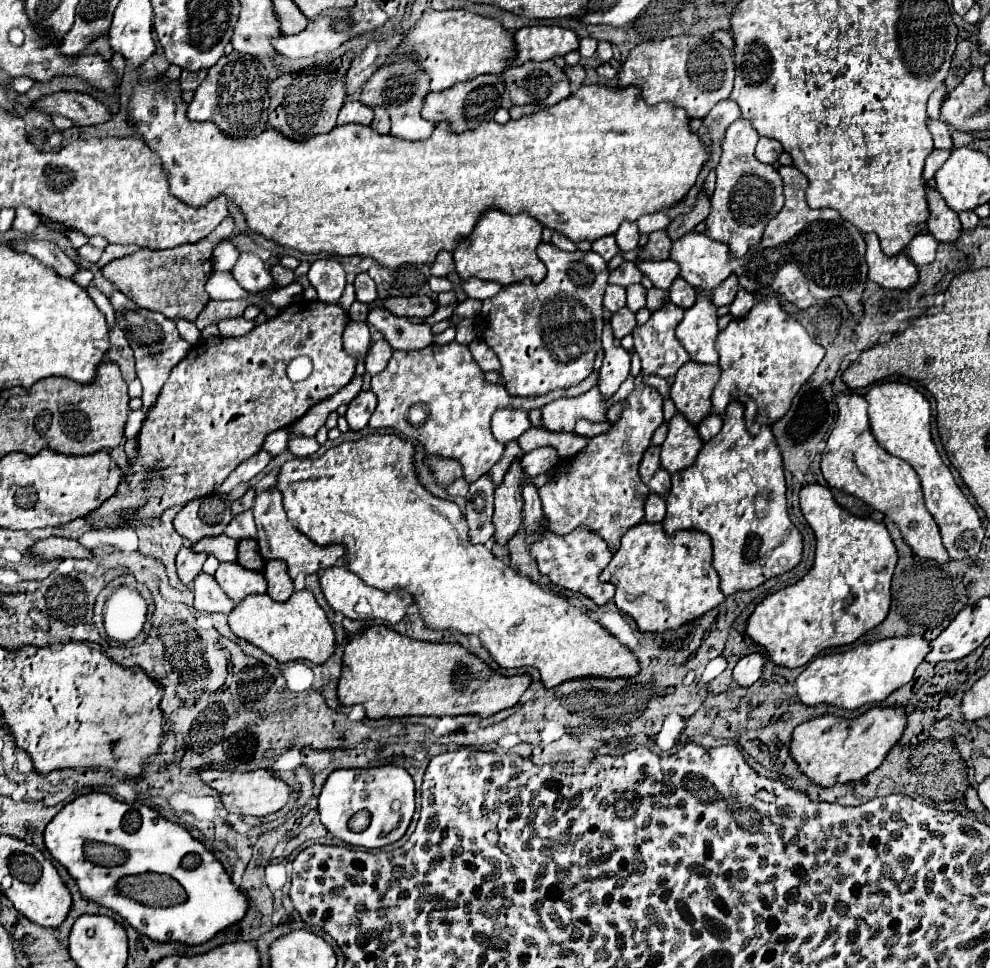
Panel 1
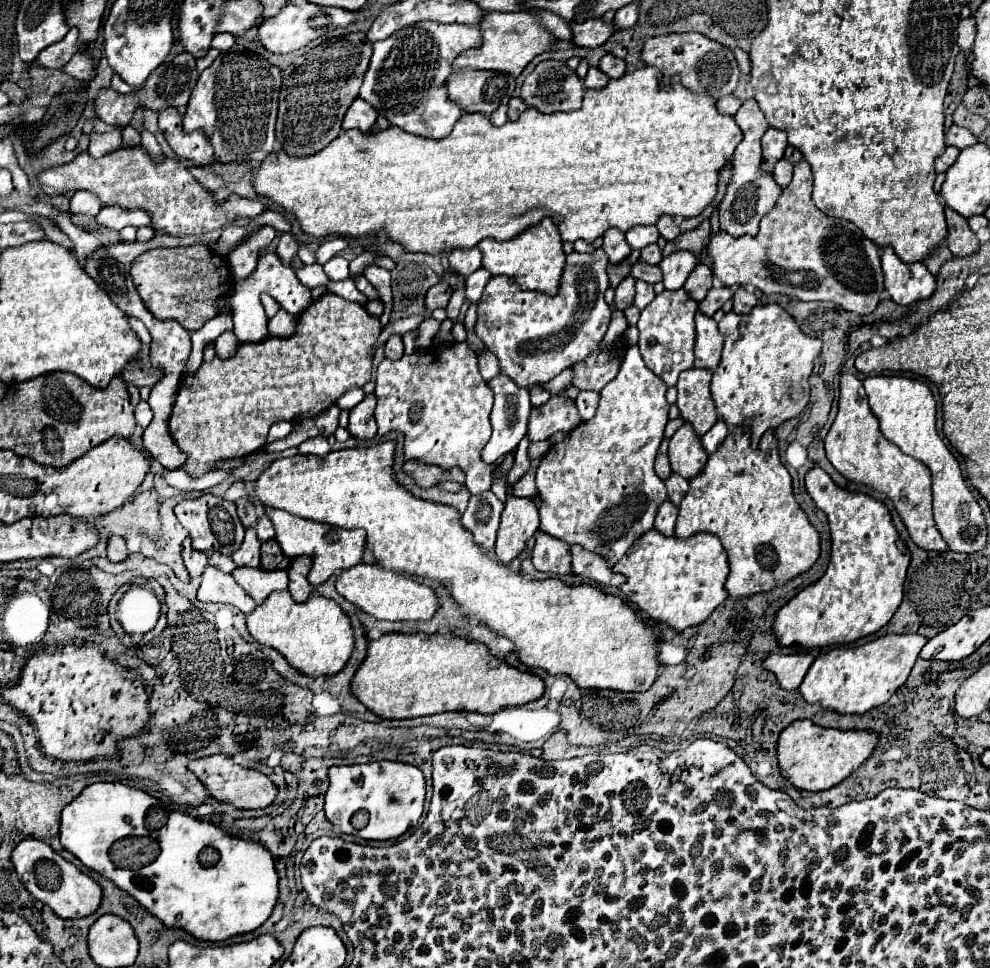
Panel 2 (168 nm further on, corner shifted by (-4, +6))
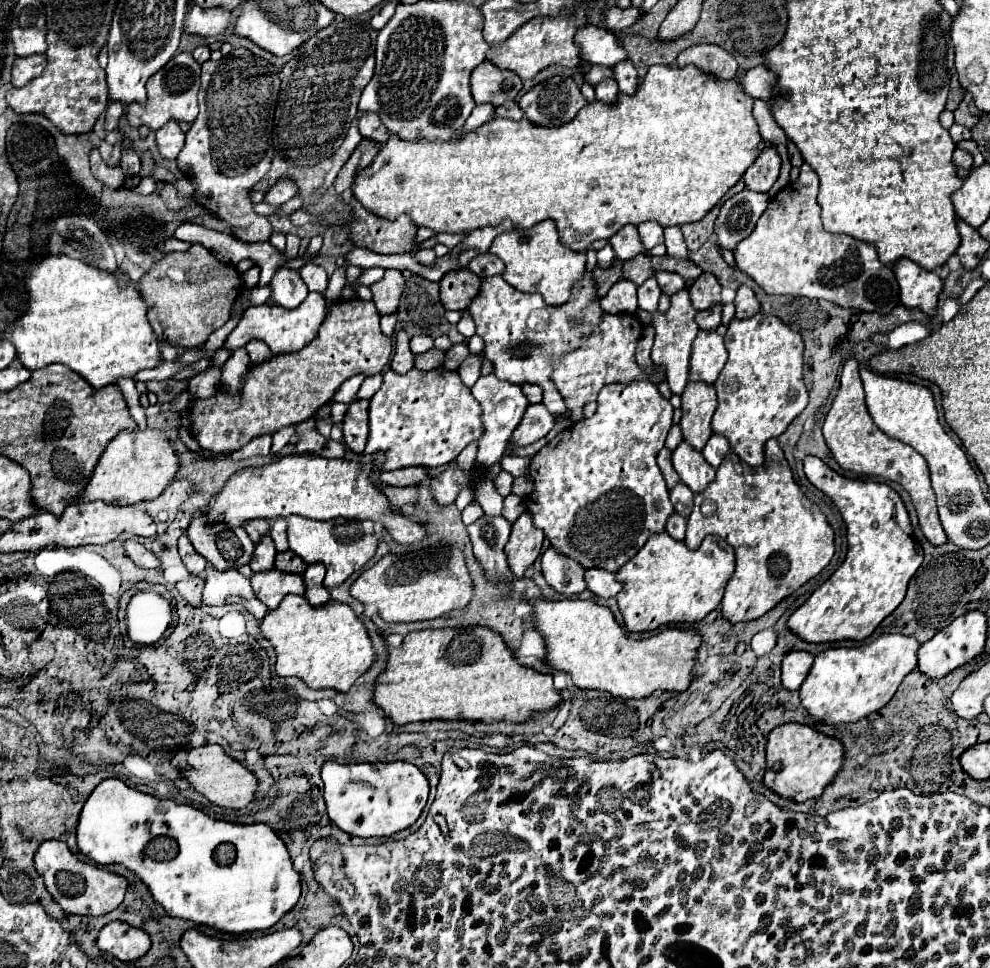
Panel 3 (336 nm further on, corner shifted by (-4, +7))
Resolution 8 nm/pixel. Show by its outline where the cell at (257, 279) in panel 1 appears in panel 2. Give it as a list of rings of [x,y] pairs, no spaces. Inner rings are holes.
[[[266,253],[258,261],[256,271],[246,279],[236,281],[230,293],[230,307],[234,313],[234,335],[240,341],[264,341],[264,337],[268,337],[268,329],[266,329],[268,317],[260,303],[262,293],[268,293],[274,301],[280,303],[282,309],[286,309],[288,313],[296,313],[296,315],[300,315],[312,303],[310,289],[300,283],[300,279],[296,277],[296,271],[284,265],[276,253]]]

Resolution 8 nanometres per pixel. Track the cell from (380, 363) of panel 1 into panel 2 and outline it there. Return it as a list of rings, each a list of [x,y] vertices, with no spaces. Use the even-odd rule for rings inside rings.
[[[392,335],[392,337],[386,341],[384,353],[386,353],[386,357],[388,357],[388,359],[400,359],[400,357],[404,355],[402,337],[400,337],[400,335]]]

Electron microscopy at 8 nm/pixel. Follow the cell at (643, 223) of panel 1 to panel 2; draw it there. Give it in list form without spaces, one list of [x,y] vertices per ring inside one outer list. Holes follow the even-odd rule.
[[[664,215],[664,217],[656,223],[656,227],[658,227],[660,235],[662,235],[666,241],[672,241],[672,239],[676,239],[676,237],[680,235],[680,229],[678,229],[676,221],[674,221],[670,215]]]

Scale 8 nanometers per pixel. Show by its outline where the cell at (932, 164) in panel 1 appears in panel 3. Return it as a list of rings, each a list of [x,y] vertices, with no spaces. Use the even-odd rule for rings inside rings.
[[[956,148],[954,156],[952,156],[952,162],[954,162],[956,168],[968,168],[968,166],[972,166],[972,156],[968,152]]]

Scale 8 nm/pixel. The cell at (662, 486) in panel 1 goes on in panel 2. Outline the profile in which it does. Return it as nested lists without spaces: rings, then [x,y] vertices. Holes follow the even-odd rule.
[[[670,475],[668,479],[666,479],[666,489],[668,489],[668,499],[678,507],[680,505],[680,501],[684,499],[684,495],[688,493],[688,481],[684,479],[684,477],[680,477],[680,475]]]

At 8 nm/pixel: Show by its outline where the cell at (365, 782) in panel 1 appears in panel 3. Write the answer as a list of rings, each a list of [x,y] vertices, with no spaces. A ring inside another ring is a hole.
[[[410,762],[338,764],[322,766],[324,800],[328,818],[348,834],[362,838],[386,838],[412,826],[428,800],[428,780]]]

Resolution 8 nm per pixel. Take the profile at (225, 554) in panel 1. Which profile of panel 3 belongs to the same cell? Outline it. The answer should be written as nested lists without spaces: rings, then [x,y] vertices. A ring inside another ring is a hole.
[[[266,534],[266,536],[260,538],[260,542],[256,542],[254,552],[250,556],[250,568],[252,568],[252,572],[272,570],[274,568],[274,556],[276,556],[276,548],[272,544],[272,538]]]

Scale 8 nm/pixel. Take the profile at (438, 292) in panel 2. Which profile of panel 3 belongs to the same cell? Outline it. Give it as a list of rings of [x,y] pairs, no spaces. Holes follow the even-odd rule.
[[[452,270],[440,280],[440,302],[446,310],[468,308],[480,288],[480,278],[470,270]]]

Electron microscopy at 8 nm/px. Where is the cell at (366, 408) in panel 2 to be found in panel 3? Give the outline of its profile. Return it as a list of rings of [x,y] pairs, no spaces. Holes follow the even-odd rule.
[[[356,400],[350,404],[344,416],[344,442],[352,452],[362,452],[368,442],[368,400]]]

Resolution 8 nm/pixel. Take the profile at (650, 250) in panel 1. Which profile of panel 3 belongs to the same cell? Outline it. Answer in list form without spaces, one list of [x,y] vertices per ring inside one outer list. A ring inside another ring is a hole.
[[[638,254],[636,258],[624,262],[624,278],[632,280],[634,284],[642,284],[644,280],[648,280],[652,276],[652,266],[650,266],[650,254]]]

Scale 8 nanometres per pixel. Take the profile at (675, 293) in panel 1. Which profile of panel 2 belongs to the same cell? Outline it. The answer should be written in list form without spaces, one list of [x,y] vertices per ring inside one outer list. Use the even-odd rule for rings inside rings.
[[[696,265],[684,283],[684,291],[688,293],[688,297],[698,303],[706,297],[710,287],[712,287],[712,269],[708,265]]]

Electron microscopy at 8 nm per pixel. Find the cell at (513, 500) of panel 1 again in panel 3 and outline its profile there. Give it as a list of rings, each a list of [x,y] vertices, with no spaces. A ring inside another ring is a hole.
[[[526,510],[514,524],[510,538],[504,546],[508,556],[508,568],[514,572],[514,576],[522,578],[524,572],[534,564],[534,560],[540,556],[542,550],[544,532],[534,528],[532,516]]]

